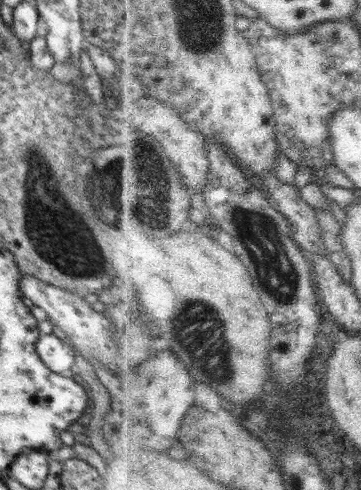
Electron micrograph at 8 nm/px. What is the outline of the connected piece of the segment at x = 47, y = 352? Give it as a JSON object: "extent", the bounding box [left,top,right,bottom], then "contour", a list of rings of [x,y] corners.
{"extent":[35,334,74,374],"contour":[[[55,334],[41,335],[35,348],[44,365],[57,374],[70,374],[74,365],[74,350]]]}

